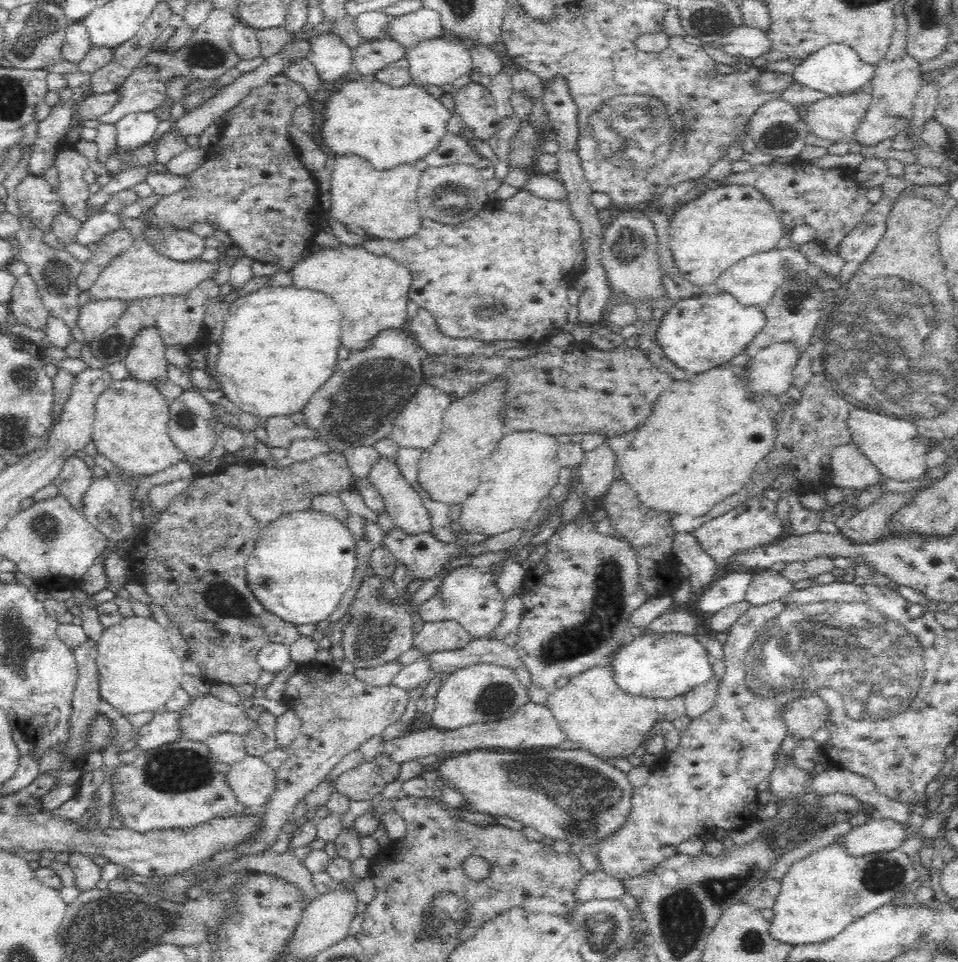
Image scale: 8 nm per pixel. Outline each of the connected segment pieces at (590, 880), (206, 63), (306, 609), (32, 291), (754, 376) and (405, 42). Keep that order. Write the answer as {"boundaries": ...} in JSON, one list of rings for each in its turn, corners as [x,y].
{"boundaries":[[[[599,869],[586,873],[586,876],[578,882],[574,895],[576,895],[577,904],[580,904],[590,900],[620,899],[624,893],[623,881]]],[[[212,8],[208,18],[198,28],[195,28],[190,42],[182,49],[170,54],[152,50],[140,60],[138,67],[142,69],[147,65],[158,66],[158,79],[164,85],[168,85],[168,82],[175,77],[188,79],[192,83],[196,80],[211,81],[219,79],[241,62],[234,49],[232,49],[232,45],[230,45],[230,32],[239,22],[240,19],[237,15],[223,8]]],[[[312,508],[286,513],[263,528],[252,547],[254,552],[246,563],[249,588],[266,610],[297,626],[327,620],[352,586],[357,564],[356,541],[345,523],[332,514]]],[[[30,275],[18,279],[18,285],[12,290],[10,307],[13,316],[21,324],[46,332],[45,326],[50,314]]],[[[794,343],[772,344],[750,357],[742,378],[752,385],[752,396],[761,400],[765,394],[780,396],[793,385],[793,370],[800,358]]],[[[422,7],[416,12],[395,17],[386,28],[384,36],[396,39],[398,44],[410,48],[422,40],[443,36],[443,26],[438,11]]]]}

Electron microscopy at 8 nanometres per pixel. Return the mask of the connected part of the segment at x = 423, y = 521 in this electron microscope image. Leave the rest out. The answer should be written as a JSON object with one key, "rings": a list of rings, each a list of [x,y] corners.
{"rings":[[[380,457],[370,470],[368,479],[382,495],[386,512],[395,526],[408,534],[431,532],[430,513],[420,495],[400,472],[395,458]]]}

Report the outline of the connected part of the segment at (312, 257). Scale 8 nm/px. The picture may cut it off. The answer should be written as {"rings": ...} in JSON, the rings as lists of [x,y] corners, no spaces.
{"rings":[[[342,245],[340,249],[322,247],[317,253],[310,252],[309,257],[298,260],[289,272],[292,275],[292,286],[299,289],[306,288],[316,292],[324,292],[338,304],[338,308],[344,314],[342,346],[352,350],[352,352],[360,352],[364,348],[369,348],[370,340],[386,328],[400,330],[407,327],[406,304],[408,304],[412,275],[404,265],[396,262],[390,256],[376,256],[362,248],[361,245]]]}

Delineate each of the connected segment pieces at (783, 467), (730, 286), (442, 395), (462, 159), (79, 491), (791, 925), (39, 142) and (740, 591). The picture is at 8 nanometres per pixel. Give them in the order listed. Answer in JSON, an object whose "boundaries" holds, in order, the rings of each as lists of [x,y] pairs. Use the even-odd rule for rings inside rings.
{"boundaries":[[[[826,374],[813,375],[812,380],[801,389],[801,397],[799,400],[793,403],[793,405],[790,404],[784,407],[778,420],[778,434],[776,435],[773,449],[757,464],[755,471],[752,473],[752,476],[744,488],[742,488],[738,494],[732,494],[728,496],[726,500],[722,500],[720,504],[716,504],[710,512],[707,512],[703,516],[691,516],[689,514],[676,514],[676,516],[672,516],[672,520],[670,520],[672,528],[677,533],[691,533],[696,530],[698,526],[706,524],[708,520],[726,514],[726,512],[732,510],[732,508],[741,502],[747,501],[752,497],[760,496],[764,490],[770,488],[776,488],[778,492],[788,490],[798,494],[804,492],[824,493],[826,486],[822,485],[821,482],[824,476],[831,474],[831,452],[834,448],[851,442],[850,429],[848,429],[848,423],[846,423],[848,422],[848,416],[850,416],[850,410],[852,410],[853,407],[858,407],[868,409],[868,411],[874,411],[874,408],[866,408],[866,404],[854,404],[854,400],[846,400],[844,396],[840,396],[834,390],[836,386],[836,380],[830,379]]],[[[789,246],[784,249],[758,252],[758,254],[752,254],[748,258],[742,258],[740,262],[730,266],[726,272],[722,272],[722,276],[716,282],[705,286],[705,292],[708,294],[727,292],[736,297],[740,304],[756,305],[764,310],[770,302],[770,298],[776,294],[778,286],[782,286],[782,282],[788,280],[788,276],[798,276],[798,272],[806,272],[809,269],[813,270],[814,268],[800,249]]],[[[422,384],[394,420],[392,438],[400,447],[429,449],[439,439],[450,398],[442,389]]],[[[450,131],[444,136],[434,152],[430,152],[424,160],[428,166],[448,166],[448,164],[471,164],[475,166],[482,177],[489,183],[494,178],[494,161],[480,155],[467,140],[468,136],[455,136]]],[[[70,455],[62,465],[60,474],[54,480],[58,494],[65,496],[74,509],[83,509],[83,496],[92,484],[94,476],[82,459]]],[[[832,843],[820,847],[806,857],[794,862],[780,879],[780,894],[773,906],[773,918],[770,920],[770,935],[783,943],[799,945],[817,943],[834,938],[849,924],[865,914],[888,904],[918,878],[915,863],[902,849],[865,854],[854,857],[846,851],[844,843]]],[[[74,100],[61,101],[52,108],[46,120],[39,122],[38,134],[29,160],[30,174],[41,177],[55,164],[60,144],[67,142],[67,128],[73,121],[73,107]]],[[[729,569],[721,579],[715,580],[695,599],[696,608],[703,613],[714,615],[728,606],[743,602],[753,576],[753,572],[749,569]]]]}

